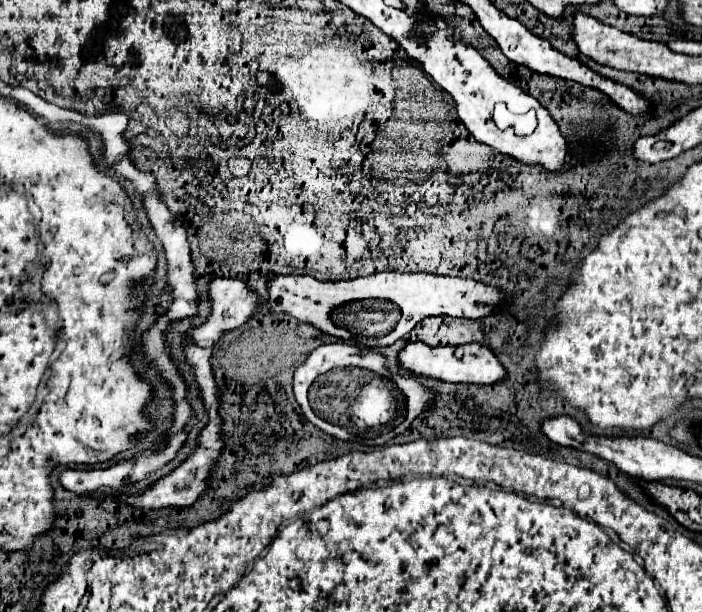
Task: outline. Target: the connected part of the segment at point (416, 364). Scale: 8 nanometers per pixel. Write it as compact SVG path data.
M412 342L408 344L400 354L398 360L402 368L414 372L414 374L424 374L430 378L446 380L446 382L468 382L468 384L498 384L508 378L506 368L498 360L498 356L486 348L484 344L464 344L464 346L436 346L430 348L422 342Z

